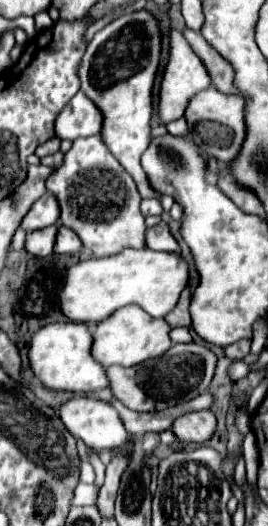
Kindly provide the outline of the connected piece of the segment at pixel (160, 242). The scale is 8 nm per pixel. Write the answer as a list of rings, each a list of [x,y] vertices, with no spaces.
[[[160,222],[146,230],[146,248],[162,250],[162,252],[178,252],[180,250],[174,236],[170,234],[166,222]]]

